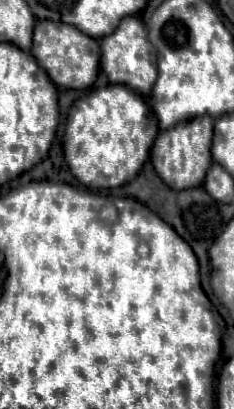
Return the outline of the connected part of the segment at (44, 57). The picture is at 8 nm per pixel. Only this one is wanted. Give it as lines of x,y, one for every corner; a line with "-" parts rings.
38,21
34,27
32,55
38,59
40,67
46,69
48,77
62,89
86,89
96,81
100,47
94,39
90,39
88,35
82,35
82,31
78,31
72,25

